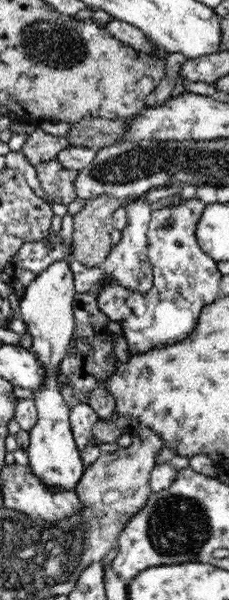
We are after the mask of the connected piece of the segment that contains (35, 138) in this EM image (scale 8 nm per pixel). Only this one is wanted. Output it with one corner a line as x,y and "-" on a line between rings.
39,126
35,132
28,135
25,144
22,145
21,151
26,159
34,167
45,161
55,160
62,150
72,147
71,140
66,136
54,136
44,132

